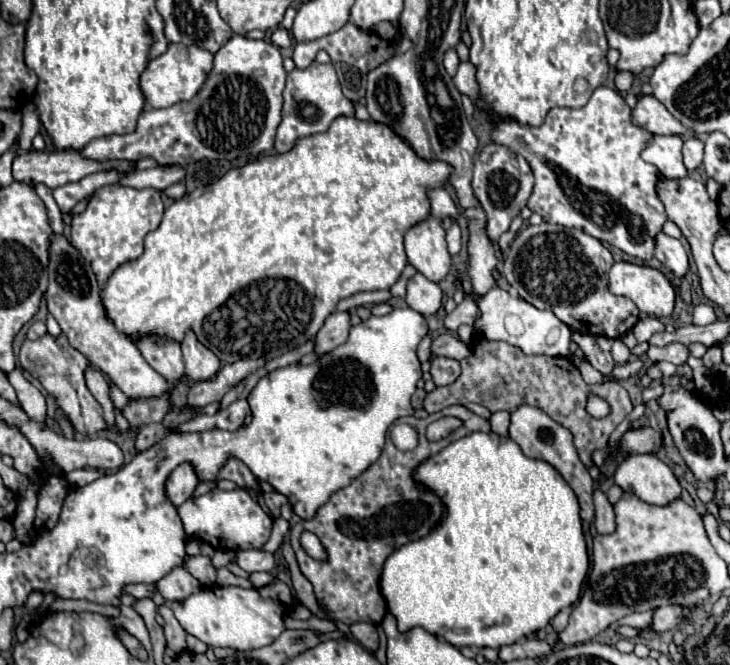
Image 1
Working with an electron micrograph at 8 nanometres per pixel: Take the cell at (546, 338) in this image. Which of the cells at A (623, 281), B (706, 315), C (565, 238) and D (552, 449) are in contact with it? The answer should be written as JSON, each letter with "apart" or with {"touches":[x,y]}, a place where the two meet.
{"A":"apart","B":"apart","C":{"touches":[544,309]},"D":"apart"}

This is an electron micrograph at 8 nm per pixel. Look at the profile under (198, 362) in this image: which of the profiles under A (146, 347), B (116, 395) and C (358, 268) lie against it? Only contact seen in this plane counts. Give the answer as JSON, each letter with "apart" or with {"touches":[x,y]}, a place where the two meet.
{"A":{"touches":[182,359]},"B":"apart","C":{"touches":[201,343]}}

